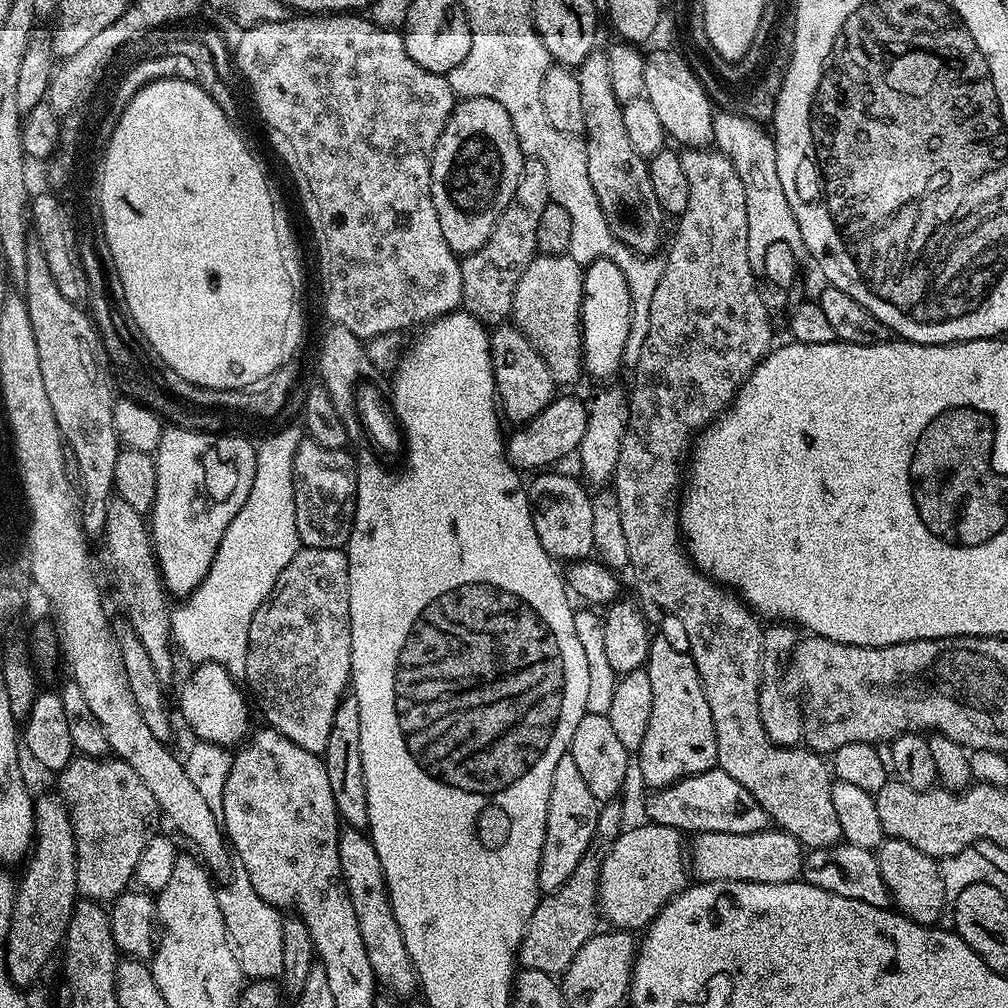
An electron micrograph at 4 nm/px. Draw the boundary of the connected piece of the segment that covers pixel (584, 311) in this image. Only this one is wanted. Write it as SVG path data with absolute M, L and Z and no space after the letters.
M596 260L584 268L584 301L580 307L580 330L584 333L583 371L598 379L612 376L626 360L632 325L632 299L626 274L609 260Z

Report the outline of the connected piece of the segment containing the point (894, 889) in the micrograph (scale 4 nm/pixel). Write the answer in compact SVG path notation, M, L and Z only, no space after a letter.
M888 838L876 852L876 861L882 870L882 880L892 895L892 904L903 915L909 916L915 924L936 926L941 923L946 912L946 890L943 889L940 865L933 857L922 854L922 850L910 846L910 842Z

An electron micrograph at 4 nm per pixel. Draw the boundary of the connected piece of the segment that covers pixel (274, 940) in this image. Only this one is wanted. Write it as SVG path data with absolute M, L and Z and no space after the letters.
M233 875L231 877L233 880L225 888L221 887L216 894L218 906L222 910L224 925L228 931L228 939L231 940L236 950L236 957L245 977L254 980L276 980L283 974L282 930L284 920L277 909L267 904L262 898L258 898L258 894L251 886L246 887L243 875L236 875Z

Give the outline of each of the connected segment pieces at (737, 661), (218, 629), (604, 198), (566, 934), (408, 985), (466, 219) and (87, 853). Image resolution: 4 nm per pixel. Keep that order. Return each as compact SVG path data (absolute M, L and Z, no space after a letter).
M684 148L680 152L682 170L686 170L686 183L690 186L690 202L686 210L675 221L676 233L672 236L672 245L668 248L668 260L663 261L664 269L662 278L658 278L658 286L654 290L654 299L650 302L650 318L648 319L648 329L644 345L640 355L635 357L636 381L632 384L632 392L627 393L626 403L628 405L628 429L622 438L622 446L618 454L616 463L616 494L614 501L616 508L620 511L622 529L626 538L626 546L629 550L629 562L627 567L632 570L632 576L636 579L635 599L638 601L645 617L652 618L655 612L669 612L674 619L680 623L680 628L684 631L684 636L688 639L686 651L692 657L694 666L702 678L702 686L706 694L706 702L710 702L710 718L714 718L714 734L716 735L716 763L734 782L742 782L754 798L758 798L760 805L768 811L769 819L775 824L777 829L789 832L793 838L800 841L805 849L825 848L831 844L841 843L842 826L838 826L838 813L834 810L834 798L832 797L832 785L834 783L833 773L826 763L825 757L821 753L809 750L804 746L795 748L780 748L766 734L766 726L762 726L762 714L758 712L758 702L760 694L760 678L764 671L764 628L762 620L757 613L753 612L731 588L721 586L710 576L704 575L695 564L692 563L691 555L682 543L682 529L680 526L680 513L678 505L682 500L682 480L680 484L680 463L685 463L686 453L693 443L694 434L712 423L729 404L736 398L736 393L746 382L761 360L768 355L773 347L772 324L768 321L768 308L764 305L764 300L760 297L760 292L756 289L758 274L750 266L750 254L748 253L748 235L746 234L746 190L742 178L738 178L738 170L730 162L730 158L719 150L707 148Z
M284 428L255 445L254 486L250 486L248 501L242 506L242 510L238 510L234 522L226 526L226 534L222 534L218 554L214 554L214 562L204 581L183 602L177 603L180 604L177 608L175 605L171 609L172 642L181 657L184 655L191 662L222 664L233 677L243 677L252 615L271 596L282 570L290 566L290 558L294 558L294 554L302 547L294 510L294 454L301 443L301 429L299 432L296 428Z
M595 50L581 62L578 77L582 94L582 109L585 126L582 133L588 146L586 166L590 170L590 182L594 182L594 192L598 194L598 202L602 212L606 214L606 222L610 230L626 247L641 256L652 256L660 248L660 239L664 236L664 220L666 213L658 206L658 198L654 198L654 186L650 186L648 160L634 150L630 137L626 135L626 126L622 122L623 104L614 98L614 86L610 86L610 62L607 51Z
M608 802L598 814L598 826L594 830L594 838L578 866L574 866L574 874L553 893L541 897L538 906L531 915L528 931L520 942L517 961L524 968L542 970L544 973L559 975L574 960L574 955L595 935L599 915L600 867L622 829L625 827L624 808L620 802Z
M345 827L338 842L338 862L340 878L348 892L350 906L354 906L354 918L358 918L358 930L362 930L362 942L366 942L366 954L370 958L377 985L381 989L389 988L387 991L397 997L408 996L412 991L415 993L418 988L416 971L410 962L410 954L406 954L402 932L398 930L398 922L388 897L382 862L378 862L378 854L371 839L361 829Z
M479 96L460 100L452 109L436 149L432 152L432 201L438 214L438 223L442 226L442 238L446 238L452 252L473 252L484 245L486 238L490 238L498 218L514 198L514 190L518 190L518 178L522 174L525 159L514 122L510 114L506 114L506 106L494 102L494 98Z
M73 755L72 761L58 774L60 788L58 794L68 808L70 822L74 830L76 843L76 891L83 899L97 902L112 902L123 895L133 883L138 866L138 858L142 858L142 850L146 850L146 842L154 834L152 828L158 820L158 809L154 802L154 794L125 760L101 758L99 756Z

